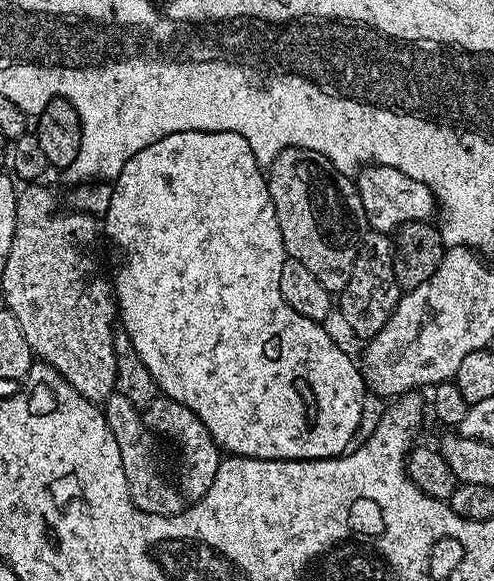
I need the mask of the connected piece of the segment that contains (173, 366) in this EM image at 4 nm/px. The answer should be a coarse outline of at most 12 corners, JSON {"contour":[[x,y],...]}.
{"contour":[[233,131],[113,182],[118,320],[224,454],[348,452],[363,375],[281,295]]}

